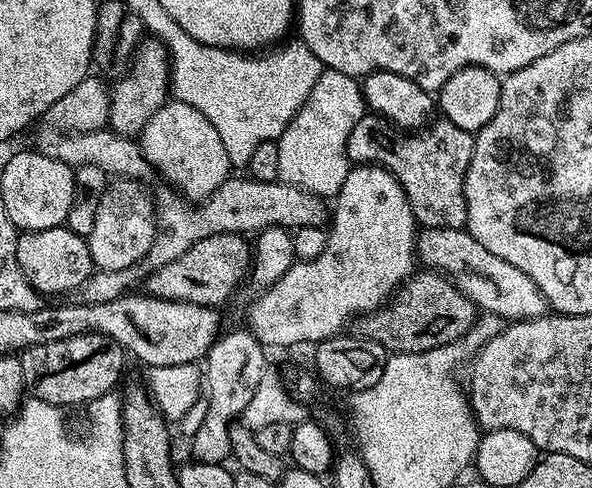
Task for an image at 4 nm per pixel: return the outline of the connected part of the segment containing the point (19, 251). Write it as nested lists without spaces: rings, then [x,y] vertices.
[[[67,225],[21,233],[16,240],[16,255],[26,280],[41,296],[79,291],[81,284],[94,273],[85,235],[75,234]]]

